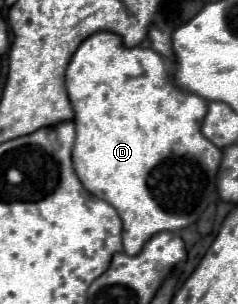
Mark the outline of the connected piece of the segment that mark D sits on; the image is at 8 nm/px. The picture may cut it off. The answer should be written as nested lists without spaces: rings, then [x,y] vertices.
[[[97,32],[93,36],[89,36],[73,54],[67,72],[65,72],[65,82],[67,82],[67,94],[75,112],[75,144],[73,144],[73,168],[75,174],[79,176],[81,184],[85,190],[89,190],[93,196],[109,202],[121,216],[123,220],[123,248],[125,254],[139,254],[141,246],[157,232],[173,232],[179,228],[187,228],[189,224],[193,224],[199,214],[207,208],[209,200],[215,196],[215,178],[217,178],[217,170],[221,164],[221,150],[217,146],[213,146],[203,134],[201,134],[201,122],[207,114],[207,100],[197,96],[197,94],[189,94],[185,90],[181,90],[179,86],[175,86],[173,82],[173,64],[163,58],[161,54],[157,54],[151,48],[125,48],[121,38],[117,34],[111,32]]]

